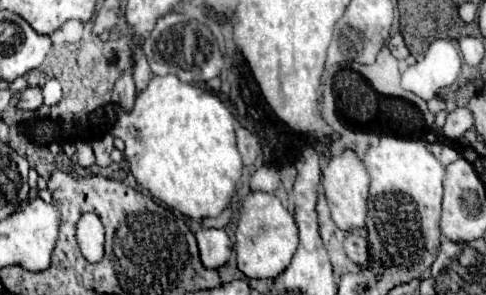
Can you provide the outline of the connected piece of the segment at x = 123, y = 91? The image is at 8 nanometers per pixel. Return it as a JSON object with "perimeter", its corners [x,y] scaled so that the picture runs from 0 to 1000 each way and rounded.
{"perimeter":[[[257,241],[233,295],[228,342],[265,383],[265,376],[274,376],[278,329],[282,329],[282,308],[278,308],[278,288],[274,288],[274,268],[270,268],[270,241]]]}

